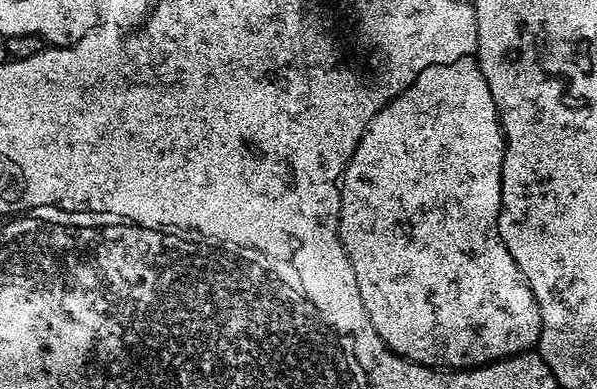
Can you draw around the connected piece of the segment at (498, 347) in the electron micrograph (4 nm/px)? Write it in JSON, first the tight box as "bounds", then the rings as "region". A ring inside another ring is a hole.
{"bounds":[337,56,541,371],"region":[[[476,56],[464,57],[455,63],[443,63],[435,67],[427,67],[417,76],[415,83],[407,87],[394,101],[388,101],[378,113],[367,123],[351,159],[347,163],[345,173],[341,177],[341,214],[337,224],[337,234],[345,248],[347,259],[351,263],[351,271],[355,271],[355,283],[359,283],[359,299],[363,299],[363,307],[367,311],[367,319],[371,319],[371,327],[383,339],[383,343],[392,353],[399,354],[400,357],[406,357],[408,361],[414,361],[420,365],[430,367],[440,367],[446,371],[456,371],[459,369],[476,369],[478,365],[492,365],[494,361],[501,361],[505,357],[515,357],[518,353],[528,353],[540,342],[541,339],[541,316],[539,315],[539,303],[515,259],[511,259],[511,251],[503,243],[503,239],[497,230],[497,220],[501,214],[501,176],[503,175],[503,159],[505,158],[505,133],[501,130],[501,120],[495,107],[495,99],[491,99],[491,87],[487,87],[487,79],[483,79],[483,71],[479,67]]]}

